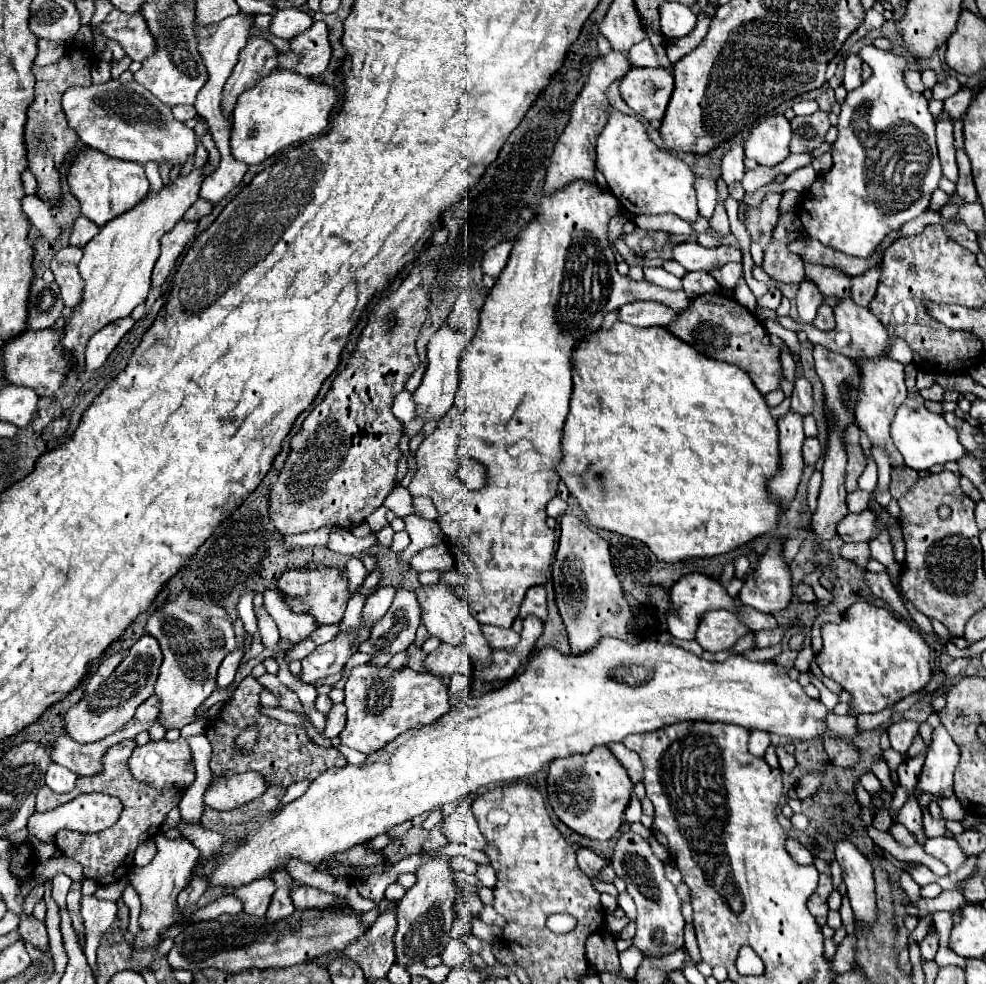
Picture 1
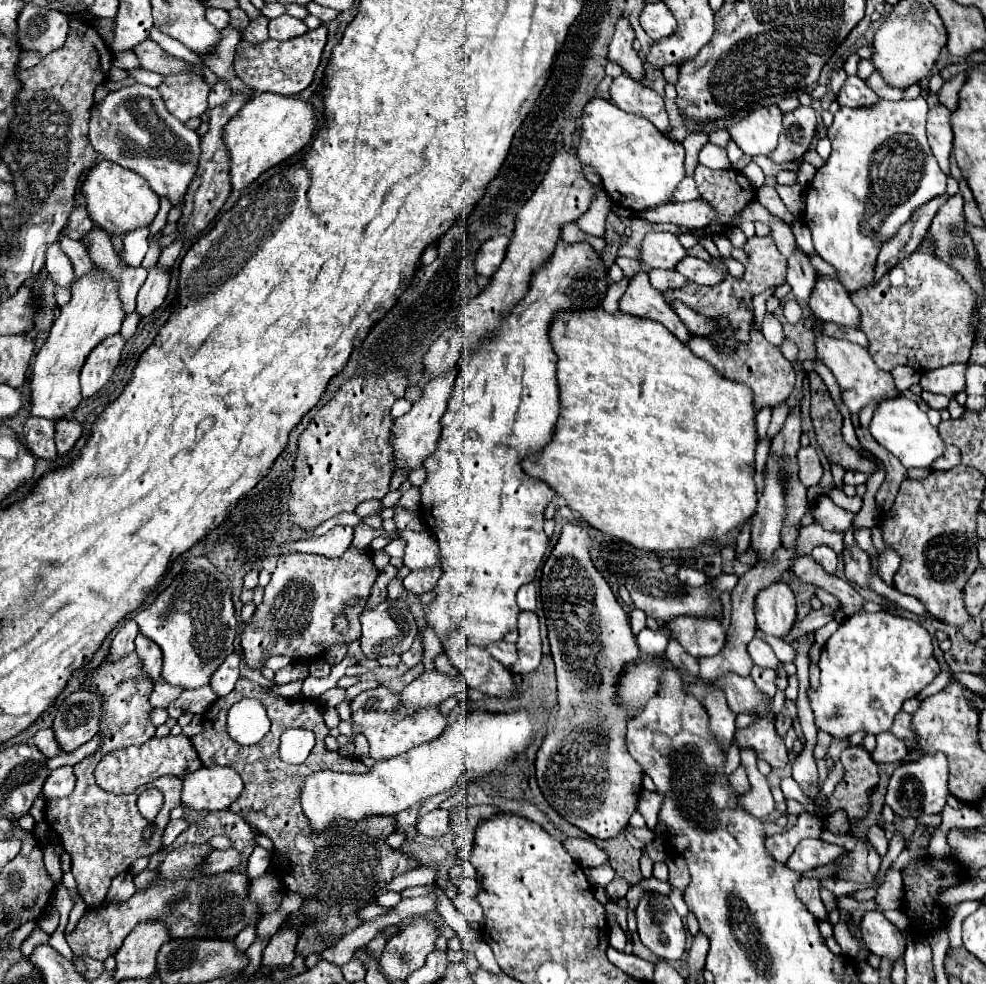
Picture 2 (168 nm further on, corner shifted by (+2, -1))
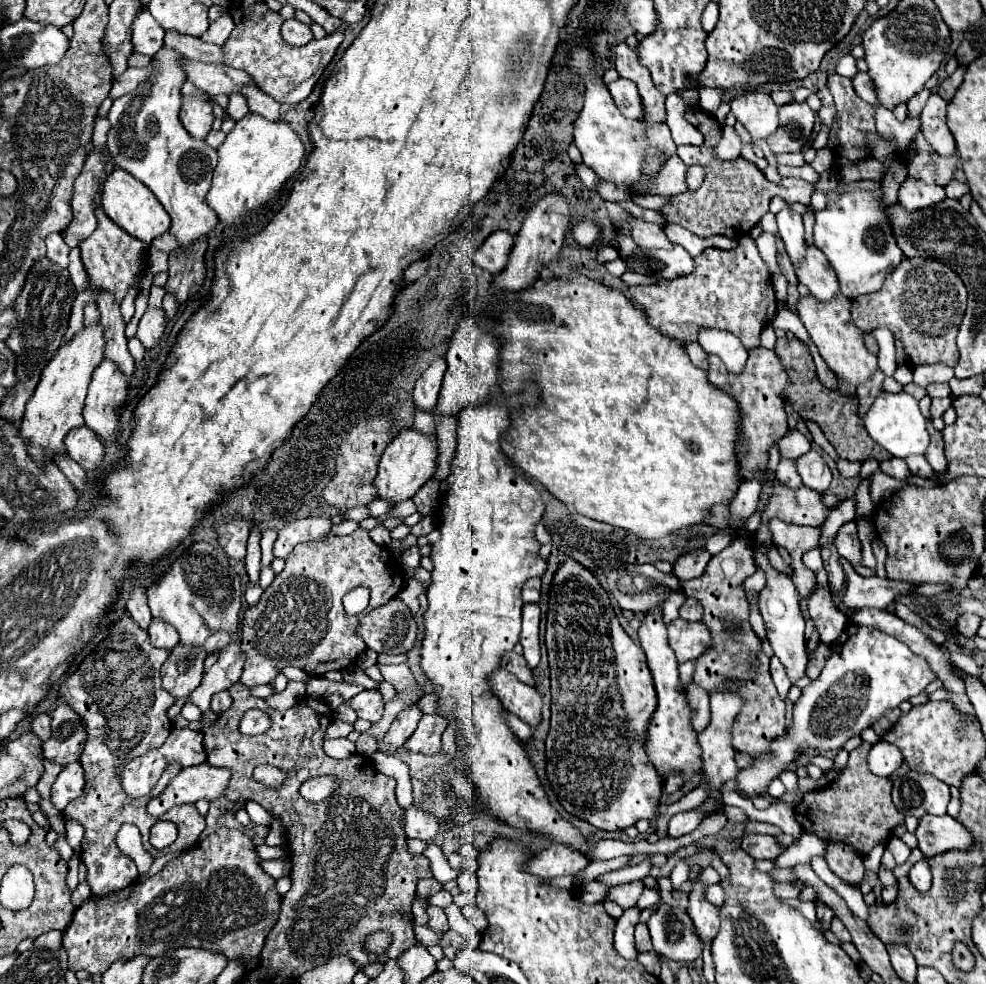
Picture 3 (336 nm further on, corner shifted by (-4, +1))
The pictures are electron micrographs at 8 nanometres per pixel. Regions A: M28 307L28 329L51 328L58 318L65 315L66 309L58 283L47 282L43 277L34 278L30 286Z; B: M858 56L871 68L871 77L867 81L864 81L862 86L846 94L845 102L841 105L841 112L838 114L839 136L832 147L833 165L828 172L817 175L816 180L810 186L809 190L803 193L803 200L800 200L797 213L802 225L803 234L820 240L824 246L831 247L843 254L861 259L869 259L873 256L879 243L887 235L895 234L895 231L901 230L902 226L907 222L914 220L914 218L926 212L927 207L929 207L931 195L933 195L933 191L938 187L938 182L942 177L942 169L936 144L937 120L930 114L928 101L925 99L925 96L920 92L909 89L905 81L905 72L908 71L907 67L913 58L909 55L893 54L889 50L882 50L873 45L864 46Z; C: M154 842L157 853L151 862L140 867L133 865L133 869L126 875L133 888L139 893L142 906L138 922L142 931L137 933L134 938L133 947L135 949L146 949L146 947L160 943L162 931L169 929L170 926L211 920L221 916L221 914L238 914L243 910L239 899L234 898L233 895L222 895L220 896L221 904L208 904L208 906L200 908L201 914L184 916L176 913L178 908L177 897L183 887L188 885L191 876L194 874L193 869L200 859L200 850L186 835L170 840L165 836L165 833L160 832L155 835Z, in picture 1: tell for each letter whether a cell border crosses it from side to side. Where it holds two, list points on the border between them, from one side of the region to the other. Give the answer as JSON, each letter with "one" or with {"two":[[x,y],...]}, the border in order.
{"A":"one","B":"one","C":"one"}

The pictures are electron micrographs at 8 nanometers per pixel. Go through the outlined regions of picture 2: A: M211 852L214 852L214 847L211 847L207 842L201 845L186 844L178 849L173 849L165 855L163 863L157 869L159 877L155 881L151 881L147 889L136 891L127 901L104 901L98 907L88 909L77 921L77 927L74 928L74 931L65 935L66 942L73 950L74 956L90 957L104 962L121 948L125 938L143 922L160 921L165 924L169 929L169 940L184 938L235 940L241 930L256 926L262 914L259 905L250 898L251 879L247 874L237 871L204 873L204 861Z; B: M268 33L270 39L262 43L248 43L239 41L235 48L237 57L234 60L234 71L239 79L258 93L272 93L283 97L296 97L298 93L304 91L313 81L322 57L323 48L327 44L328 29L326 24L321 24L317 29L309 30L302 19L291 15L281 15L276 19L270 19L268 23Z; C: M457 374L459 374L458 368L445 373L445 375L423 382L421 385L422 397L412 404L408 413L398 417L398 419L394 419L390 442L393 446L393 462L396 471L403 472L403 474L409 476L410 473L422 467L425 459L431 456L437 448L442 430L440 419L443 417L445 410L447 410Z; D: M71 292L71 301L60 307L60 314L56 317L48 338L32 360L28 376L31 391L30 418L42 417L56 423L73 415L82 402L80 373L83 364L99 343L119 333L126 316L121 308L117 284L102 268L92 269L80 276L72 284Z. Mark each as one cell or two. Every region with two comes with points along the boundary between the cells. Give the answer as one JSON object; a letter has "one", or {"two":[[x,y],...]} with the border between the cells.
{"A":"one","B":{"two":[[310,30],[287,40],[270,39]]},"C":"one","D":"one"}

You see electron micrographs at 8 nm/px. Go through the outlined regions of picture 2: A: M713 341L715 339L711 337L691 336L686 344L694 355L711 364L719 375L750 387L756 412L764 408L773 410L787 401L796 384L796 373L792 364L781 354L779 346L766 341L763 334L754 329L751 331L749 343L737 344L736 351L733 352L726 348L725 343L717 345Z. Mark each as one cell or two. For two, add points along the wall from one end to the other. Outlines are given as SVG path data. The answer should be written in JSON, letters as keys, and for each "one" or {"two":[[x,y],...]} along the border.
{"A":"one"}

